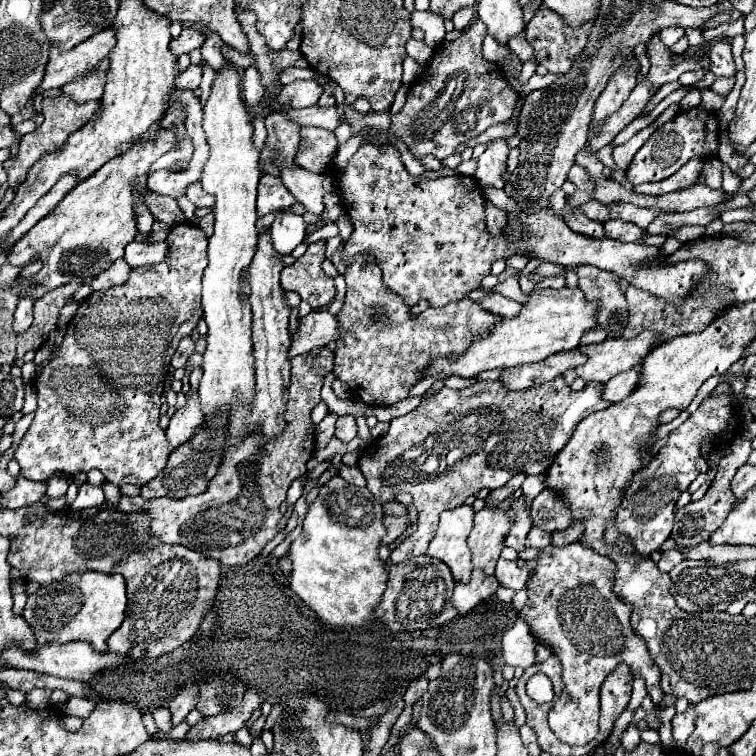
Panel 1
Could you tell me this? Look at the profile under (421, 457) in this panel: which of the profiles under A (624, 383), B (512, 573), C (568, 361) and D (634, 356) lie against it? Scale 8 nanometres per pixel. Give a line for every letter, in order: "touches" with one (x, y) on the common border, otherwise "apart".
A: touches (602, 397)
B: apart
C: touches (527, 387)
D: touches (595, 381)

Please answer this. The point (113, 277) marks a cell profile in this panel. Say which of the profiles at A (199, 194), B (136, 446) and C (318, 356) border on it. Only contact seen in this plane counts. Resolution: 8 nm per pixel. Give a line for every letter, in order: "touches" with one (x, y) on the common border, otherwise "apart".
A: apart
B: touches (115, 285)
C: apart

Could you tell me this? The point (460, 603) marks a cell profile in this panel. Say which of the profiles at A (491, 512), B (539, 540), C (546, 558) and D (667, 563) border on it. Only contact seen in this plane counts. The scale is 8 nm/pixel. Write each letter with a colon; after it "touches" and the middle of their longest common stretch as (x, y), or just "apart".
A: touches (484, 571)
B: apart
C: apart
D: apart

